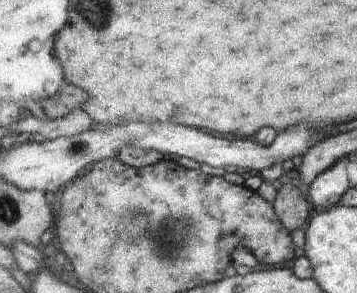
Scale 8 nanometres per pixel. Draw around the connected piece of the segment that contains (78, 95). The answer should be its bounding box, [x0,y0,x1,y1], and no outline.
[40,82,88,119]

